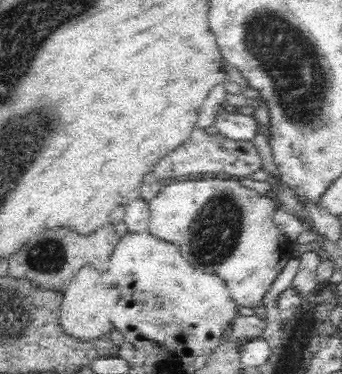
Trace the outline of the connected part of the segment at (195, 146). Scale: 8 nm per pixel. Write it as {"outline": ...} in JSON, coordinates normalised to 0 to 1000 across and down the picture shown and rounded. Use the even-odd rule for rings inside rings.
{"outline":[[[570,342],[558,364],[480,417],[444,455],[450,476],[488,481],[523,471],[564,471],[564,465],[670,465],[670,471],[728,473],[740,460],[766,449],[763,422],[731,377],[675,374],[661,364],[608,358],[599,348]]]}

